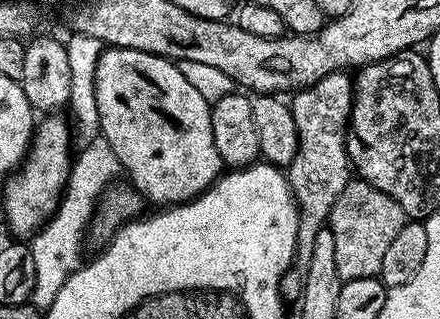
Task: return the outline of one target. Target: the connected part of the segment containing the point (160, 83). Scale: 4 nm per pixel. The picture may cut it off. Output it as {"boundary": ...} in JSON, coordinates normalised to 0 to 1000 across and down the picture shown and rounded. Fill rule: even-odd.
{"boundary":[[[243,150],[220,188],[214,251],[220,345],[227,351],[227,423],[264,480],[277,542],[298,555],[295,580],[332,630],[336,621],[343,633],[364,633],[359,643],[370,652],[402,646],[450,621],[500,555],[509,514],[484,451],[480,332],[420,251],[391,185],[339,163]]]}

